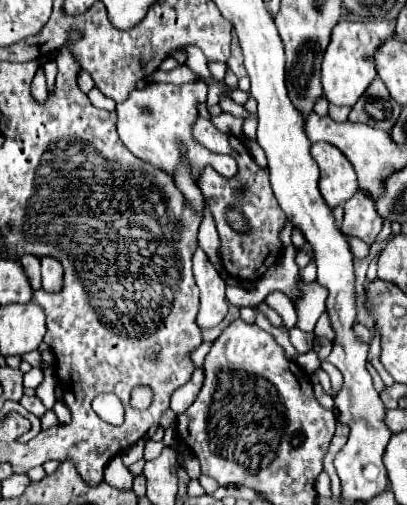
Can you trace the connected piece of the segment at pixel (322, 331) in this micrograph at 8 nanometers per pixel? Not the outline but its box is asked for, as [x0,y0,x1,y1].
[315,311,335,341]

